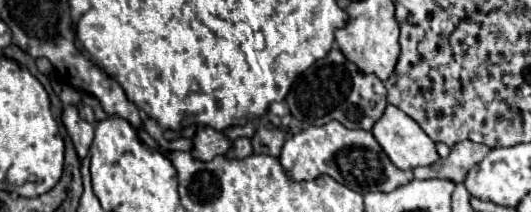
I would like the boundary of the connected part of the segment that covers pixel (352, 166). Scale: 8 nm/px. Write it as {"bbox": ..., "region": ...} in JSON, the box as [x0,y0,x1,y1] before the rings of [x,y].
{"bbox":[279,121,413,191],"region":[[[329,121],[321,127],[309,127],[293,135],[281,147],[279,163],[293,181],[317,179],[319,175],[329,175],[335,181],[351,187],[353,191],[393,191],[401,185],[413,181],[413,171],[399,171],[383,153],[381,145],[375,141],[371,131],[347,129],[339,121]]]}

